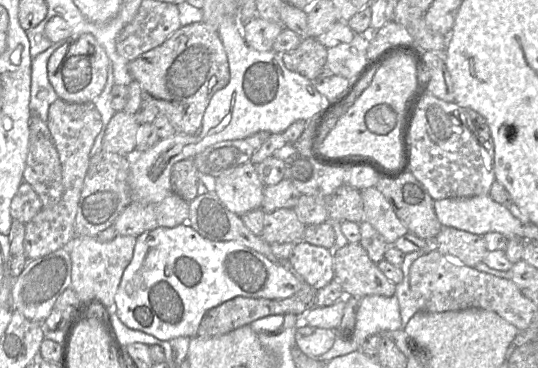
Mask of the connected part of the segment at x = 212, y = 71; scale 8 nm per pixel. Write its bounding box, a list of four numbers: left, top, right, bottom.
[129,22,230,135]

